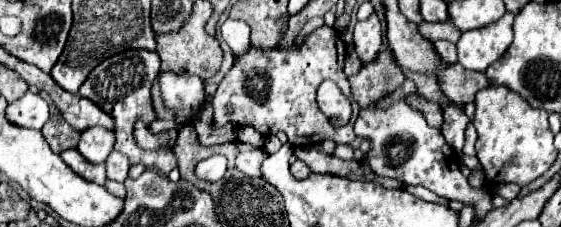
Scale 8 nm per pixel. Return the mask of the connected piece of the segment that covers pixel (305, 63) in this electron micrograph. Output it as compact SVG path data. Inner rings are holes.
M330 26L314 30L300 46L294 44L290 48L270 50L250 46L248 52L232 64L214 94L212 106L216 126L250 124L264 136L284 132L294 146L318 144L322 140L334 140L336 144L352 144L356 138L354 122L358 118L360 106L354 102L354 112L346 126L332 126L314 100L318 86L326 78L334 80L340 88L346 90L350 100L354 100L344 74L344 64L340 64L338 60L338 32ZM226 104L234 106L232 114L226 114Z

